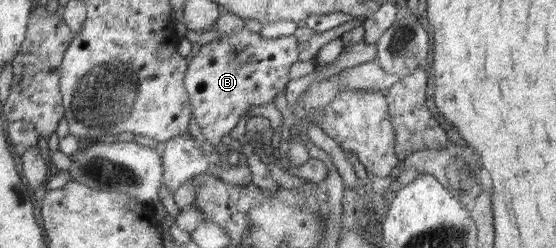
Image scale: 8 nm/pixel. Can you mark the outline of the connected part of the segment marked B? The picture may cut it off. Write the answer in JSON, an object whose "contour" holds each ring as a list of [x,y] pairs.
{"contour":[[[244,28],[238,32],[235,32],[234,34],[220,35],[220,37],[222,37],[220,41],[217,41],[216,38],[212,42],[204,44],[196,56],[191,55],[190,53],[190,56],[187,58],[187,60],[190,60],[190,63],[187,63],[187,69],[184,77],[184,90],[186,90],[186,94],[189,96],[191,111],[193,112],[194,116],[196,116],[196,122],[199,124],[202,134],[204,134],[204,136],[210,140],[214,146],[221,142],[220,140],[222,140],[222,136],[224,136],[224,134],[230,133],[236,124],[240,122],[241,116],[246,115],[249,118],[252,117],[248,113],[250,112],[251,106],[264,106],[264,104],[271,103],[273,102],[274,98],[276,98],[276,95],[286,90],[286,86],[289,81],[288,72],[290,70],[290,66],[299,60],[299,50],[297,46],[298,42],[294,35],[282,38],[262,38],[259,33],[254,33],[247,28]]]}

